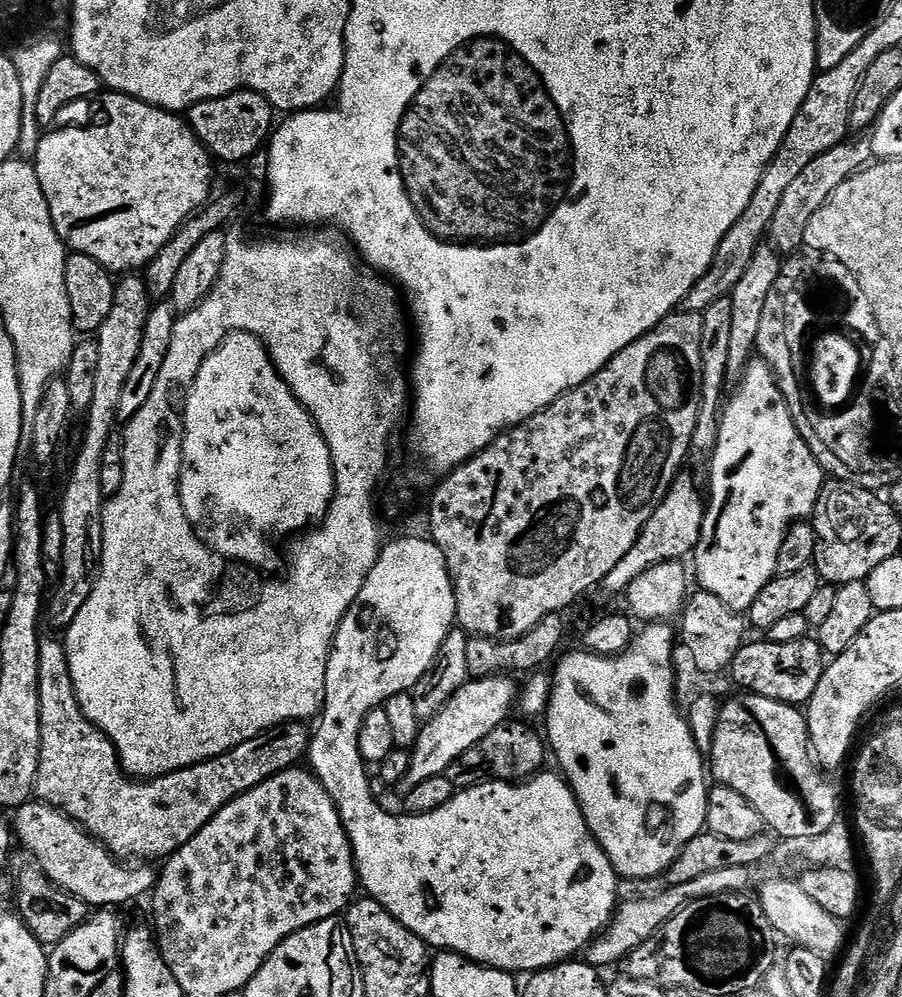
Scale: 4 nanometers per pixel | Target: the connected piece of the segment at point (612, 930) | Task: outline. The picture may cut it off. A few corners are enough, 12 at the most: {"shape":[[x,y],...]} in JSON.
{"shape":[[734,866],[626,901],[582,956],[597,970],[627,960],[690,902],[749,891]]}

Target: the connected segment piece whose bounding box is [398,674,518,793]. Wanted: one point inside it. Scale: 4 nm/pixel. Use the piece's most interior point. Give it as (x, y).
(480, 705)

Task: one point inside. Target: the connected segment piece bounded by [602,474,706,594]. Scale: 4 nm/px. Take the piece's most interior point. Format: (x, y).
(673, 531)

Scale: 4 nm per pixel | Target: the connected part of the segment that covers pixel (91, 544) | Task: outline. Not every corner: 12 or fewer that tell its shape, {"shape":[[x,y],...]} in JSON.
{"shape":[[116,280],[94,336],[94,398],[58,505],[60,581],[42,613],[66,630],[100,567],[102,454],[154,300]]}

